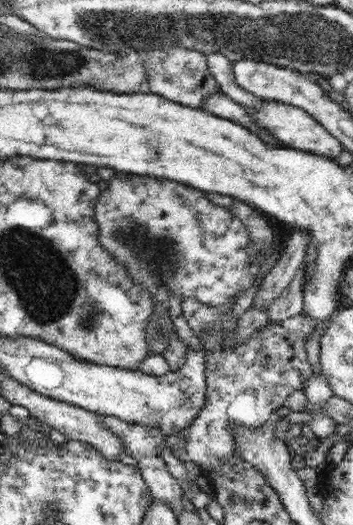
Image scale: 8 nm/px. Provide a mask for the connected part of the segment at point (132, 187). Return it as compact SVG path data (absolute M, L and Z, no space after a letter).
M143 177L143 179L134 179L133 182L122 181L122 179L114 178L109 182L109 187L100 193L99 199L95 206L95 217L100 225L100 242L119 259L128 266L128 270L132 275L135 275L135 279L144 285L147 290L152 293L157 290L162 284L166 285L170 292L177 293L183 298L192 296L199 298L202 302L211 304L212 306L224 302L224 298L232 294L234 290L245 290L258 276L260 270L260 264L270 255L272 251L267 254L260 255L252 264L248 262L248 254L252 254L252 245L248 242L247 230L237 220L236 217L230 215L228 209L215 205L206 198L205 193L200 189L188 186L187 184L180 184L178 181L170 179L157 179L156 177Z

